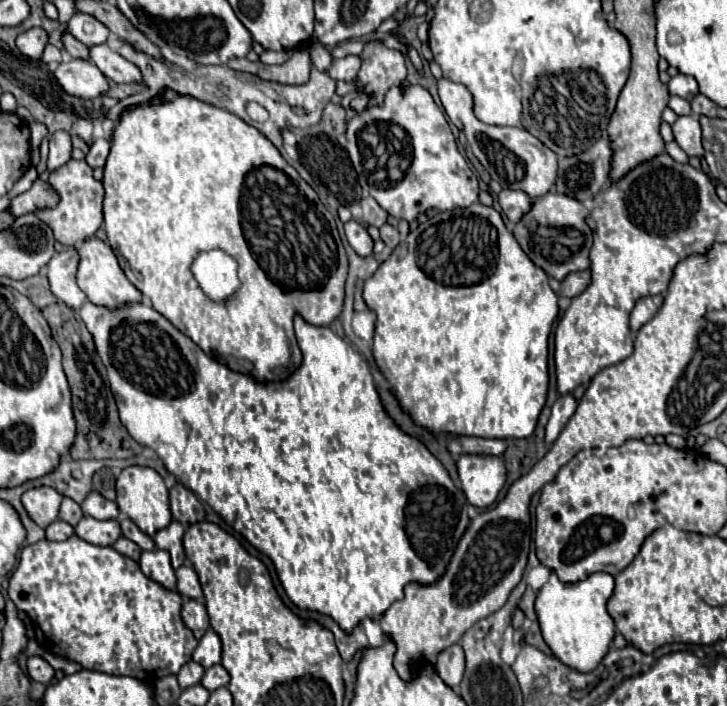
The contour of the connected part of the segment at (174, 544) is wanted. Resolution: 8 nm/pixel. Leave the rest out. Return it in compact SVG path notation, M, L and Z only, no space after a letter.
M171 521L171 525L167 529L161 529L153 537L157 549L163 549L163 551L171 553L171 565L173 565L173 569L179 569L183 565L183 561L185 561L183 533L185 533L185 527L179 521Z

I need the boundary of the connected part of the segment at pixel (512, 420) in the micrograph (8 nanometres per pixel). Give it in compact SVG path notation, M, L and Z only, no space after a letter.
M475 203L467 209L453 209L447 213L437 213L435 217L421 223L417 229L413 229L407 237L407 241L399 243L391 257L381 263L377 273L365 281L363 287L363 299L367 307L377 315L375 321L375 337L373 337L373 357L379 367L379 371L385 375L387 383L391 385L399 407L403 413L407 413L415 425L425 427L431 433L443 435L449 433L453 437L467 435L467 437L483 437L483 439L507 439L507 437L529 437L535 431L539 413L547 399L549 389L549 333L557 319L557 295L549 287L549 279L537 265L531 263L531 259L519 249L519 243L515 241L513 233L505 227L499 211L493 207L485 207L481 203Z

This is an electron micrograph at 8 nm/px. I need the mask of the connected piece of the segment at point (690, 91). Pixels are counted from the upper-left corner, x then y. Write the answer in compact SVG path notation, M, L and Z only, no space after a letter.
M677 73L675 77L671 77L669 81L669 93L671 95L679 95L687 101L691 101L691 97L695 97L699 93L697 89L697 81L689 75L683 75L683 73Z

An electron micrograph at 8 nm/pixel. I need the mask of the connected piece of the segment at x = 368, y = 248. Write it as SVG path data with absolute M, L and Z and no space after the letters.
M349 221L345 223L345 235L349 245L355 249L355 253L359 257L371 257L373 255L373 239L369 237L367 229L361 227L357 221Z

